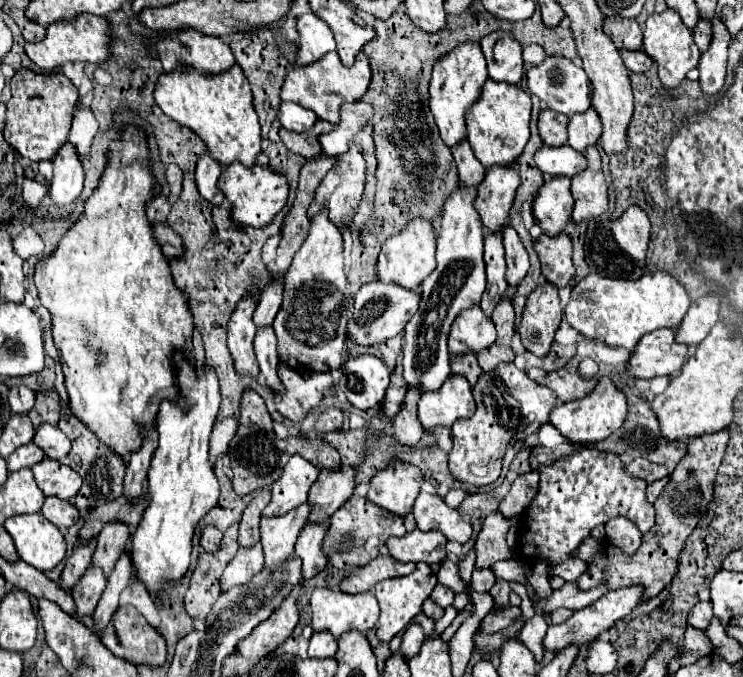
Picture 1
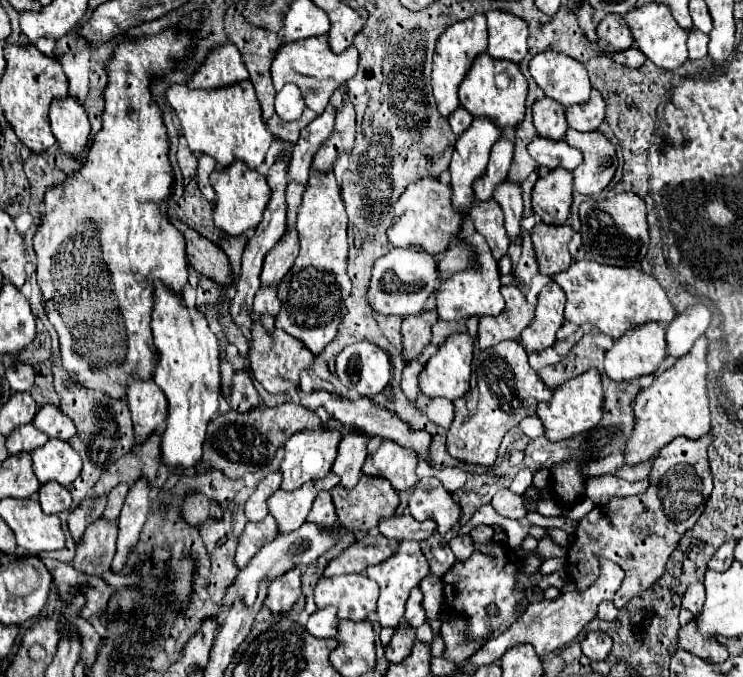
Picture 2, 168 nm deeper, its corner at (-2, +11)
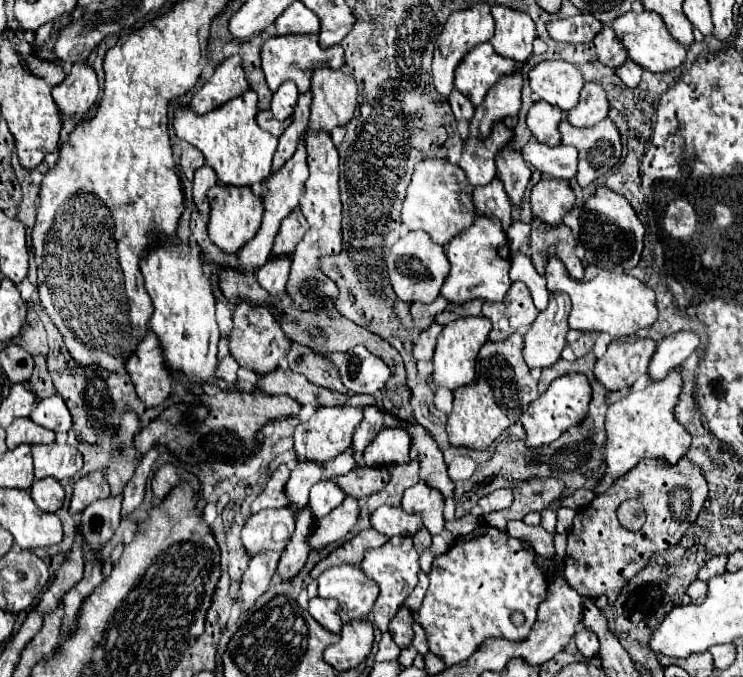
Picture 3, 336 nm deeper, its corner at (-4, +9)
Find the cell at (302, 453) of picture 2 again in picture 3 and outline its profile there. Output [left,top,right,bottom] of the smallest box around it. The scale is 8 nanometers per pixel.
[294,407,362,461]

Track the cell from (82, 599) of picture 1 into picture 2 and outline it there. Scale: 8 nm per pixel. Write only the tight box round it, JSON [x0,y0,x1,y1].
[74,519,116,577]

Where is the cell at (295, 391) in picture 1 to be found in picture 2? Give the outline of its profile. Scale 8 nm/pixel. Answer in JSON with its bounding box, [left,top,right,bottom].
[250,321,314,395]

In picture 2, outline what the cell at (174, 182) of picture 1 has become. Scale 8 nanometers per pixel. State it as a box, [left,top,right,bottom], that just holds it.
[176,145,196,185]

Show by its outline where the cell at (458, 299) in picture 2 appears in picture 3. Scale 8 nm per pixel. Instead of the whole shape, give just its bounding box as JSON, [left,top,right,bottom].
[442,215,512,303]

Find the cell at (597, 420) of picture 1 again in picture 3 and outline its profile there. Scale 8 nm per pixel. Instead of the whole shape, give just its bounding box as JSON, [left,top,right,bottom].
[520,373,592,447]

